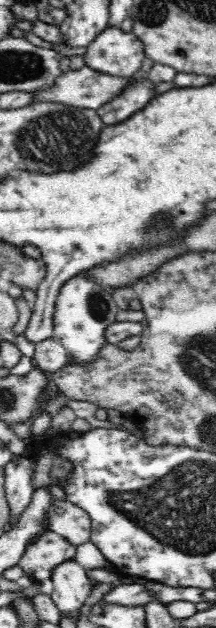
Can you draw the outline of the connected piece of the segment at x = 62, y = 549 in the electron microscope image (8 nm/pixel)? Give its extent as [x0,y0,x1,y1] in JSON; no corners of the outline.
[17,529,76,583]

